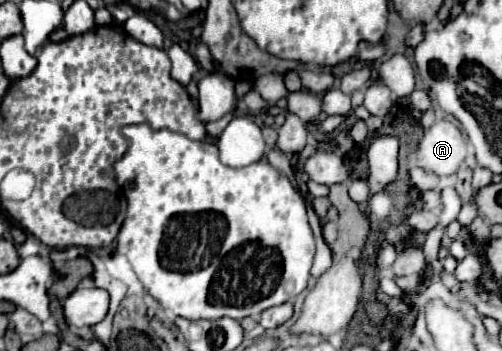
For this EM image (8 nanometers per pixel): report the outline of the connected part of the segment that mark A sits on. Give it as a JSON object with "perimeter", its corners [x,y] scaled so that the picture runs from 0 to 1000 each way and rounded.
{"perimeter":[[[890,342],[867,348],[827,427],[827,473],[867,501],[902,501],[930,444],[930,410],[918,370]]]}

